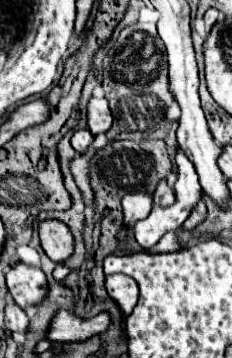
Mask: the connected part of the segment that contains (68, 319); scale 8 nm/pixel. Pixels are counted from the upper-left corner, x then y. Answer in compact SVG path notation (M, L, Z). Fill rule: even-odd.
M59 310L49 324L47 340L51 340L51 342L85 342L87 338L105 332L109 322L111 322L111 318L107 312L101 312L99 316L85 320L69 310Z

